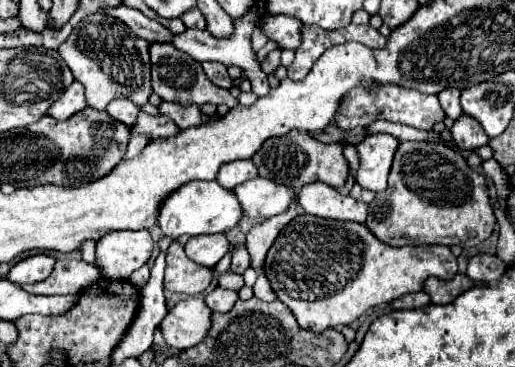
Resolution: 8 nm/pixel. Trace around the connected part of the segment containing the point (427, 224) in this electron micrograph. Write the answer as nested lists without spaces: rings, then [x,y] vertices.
[[[402,141],[396,149],[388,189],[368,205],[366,227],[384,243],[474,247],[490,237],[496,219],[486,179],[468,167],[450,147],[426,141]]]

